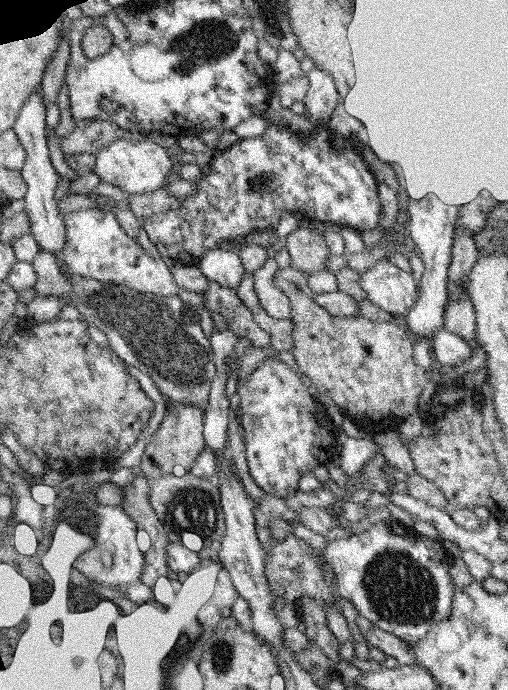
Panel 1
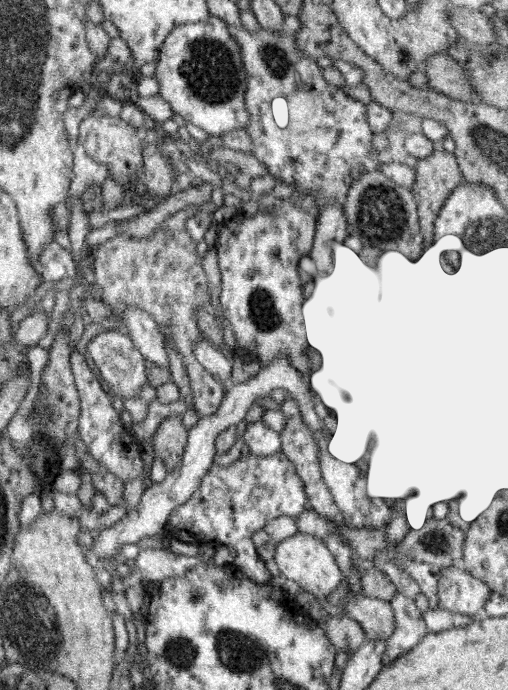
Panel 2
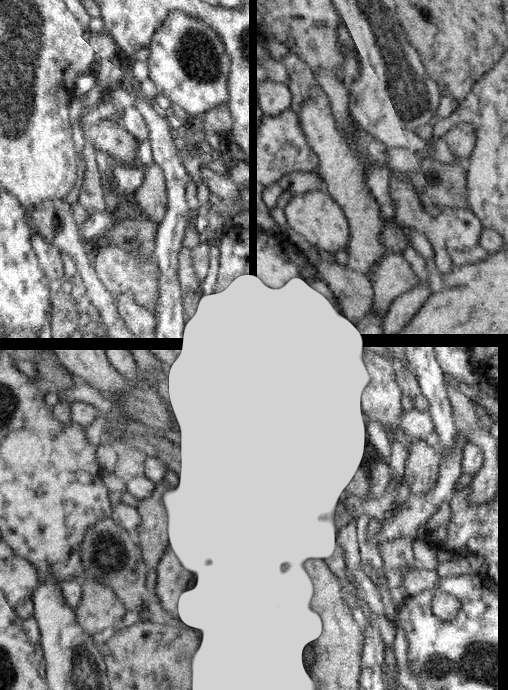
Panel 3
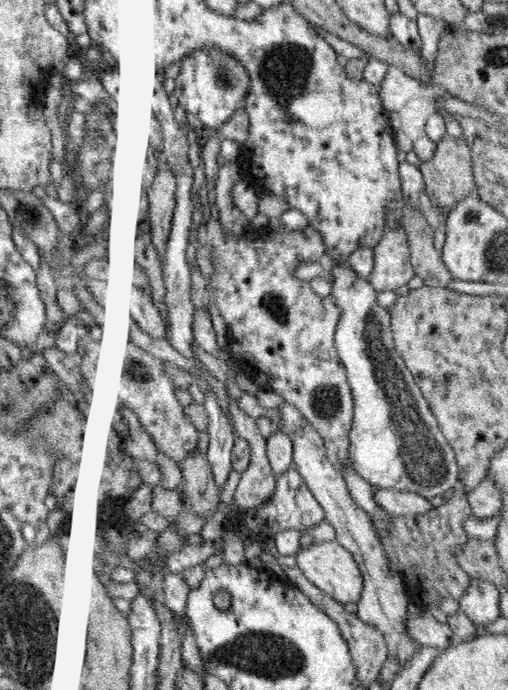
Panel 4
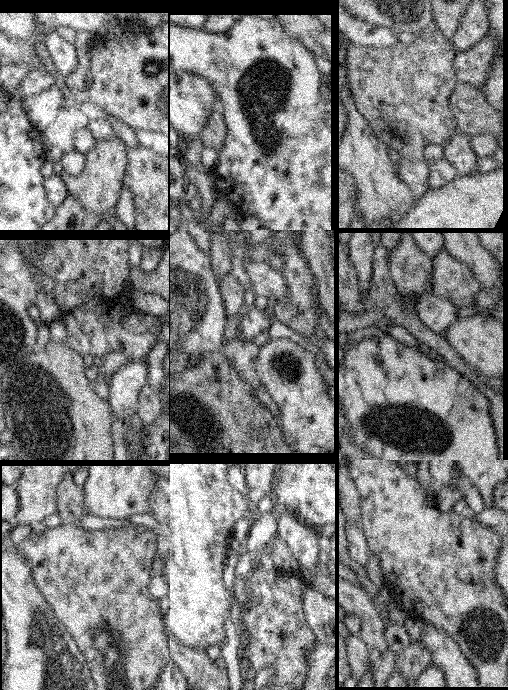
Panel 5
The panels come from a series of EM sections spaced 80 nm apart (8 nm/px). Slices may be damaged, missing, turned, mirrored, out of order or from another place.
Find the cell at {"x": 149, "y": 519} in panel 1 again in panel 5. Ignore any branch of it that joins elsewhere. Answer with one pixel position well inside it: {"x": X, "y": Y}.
{"x": 97, "y": 188}

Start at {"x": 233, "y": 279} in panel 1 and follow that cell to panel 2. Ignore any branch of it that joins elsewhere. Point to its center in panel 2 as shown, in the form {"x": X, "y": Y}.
{"x": 259, "y": 439}

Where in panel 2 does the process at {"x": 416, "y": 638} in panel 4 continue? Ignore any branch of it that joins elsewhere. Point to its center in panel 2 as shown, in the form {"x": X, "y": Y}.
{"x": 376, "y": 617}

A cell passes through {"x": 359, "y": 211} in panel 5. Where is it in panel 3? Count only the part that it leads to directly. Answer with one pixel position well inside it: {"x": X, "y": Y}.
{"x": 345, "y": 176}

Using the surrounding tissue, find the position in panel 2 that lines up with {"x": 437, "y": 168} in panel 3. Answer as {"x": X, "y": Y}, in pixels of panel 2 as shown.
{"x": 440, "y": 534}

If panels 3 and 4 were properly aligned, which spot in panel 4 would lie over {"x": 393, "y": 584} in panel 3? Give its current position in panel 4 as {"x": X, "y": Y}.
{"x": 166, "y": 574}

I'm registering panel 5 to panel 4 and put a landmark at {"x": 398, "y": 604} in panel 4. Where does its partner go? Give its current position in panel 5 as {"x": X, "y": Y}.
{"x": 372, "y": 141}

